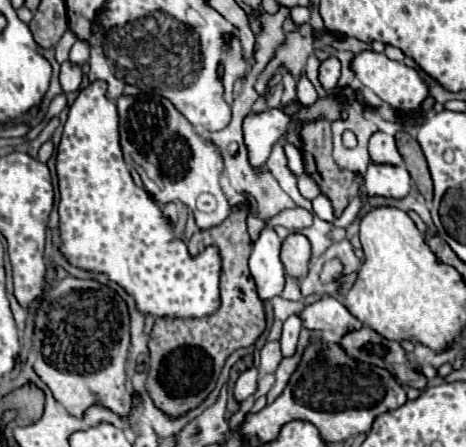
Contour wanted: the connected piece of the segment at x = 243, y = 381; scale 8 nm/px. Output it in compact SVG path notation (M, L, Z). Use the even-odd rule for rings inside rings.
M248 368L244 370L238 380L236 380L236 388L234 388L234 398L238 402L246 400L248 396L252 396L258 388L258 370L256 368Z

